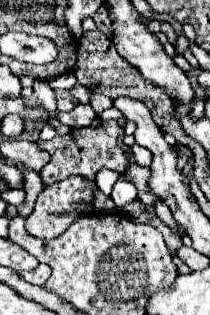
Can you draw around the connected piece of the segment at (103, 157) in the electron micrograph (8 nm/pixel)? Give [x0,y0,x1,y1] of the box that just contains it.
[37,119,129,185]

